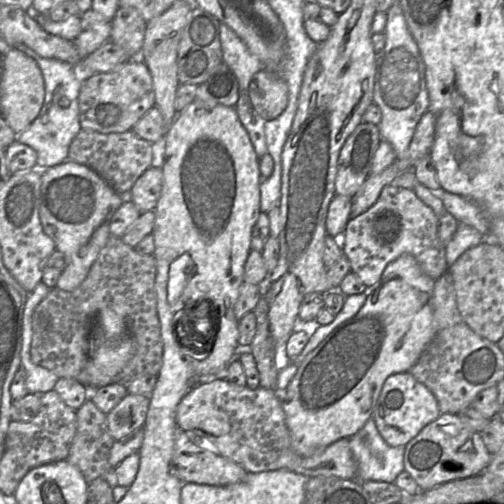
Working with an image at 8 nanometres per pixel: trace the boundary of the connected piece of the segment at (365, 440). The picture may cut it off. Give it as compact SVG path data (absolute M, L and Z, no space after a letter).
M372 416L348 439L357 464L355 479L358 482L394 483L397 476L404 471L405 446L389 446L377 430Z

